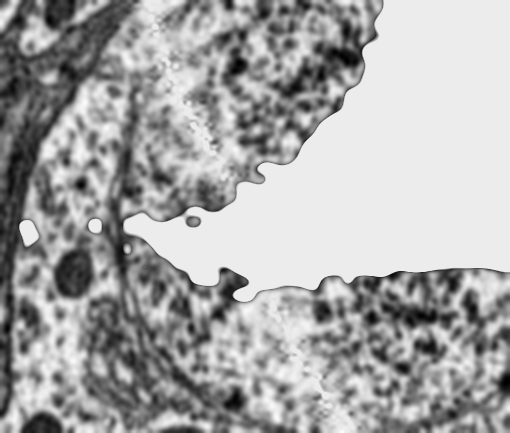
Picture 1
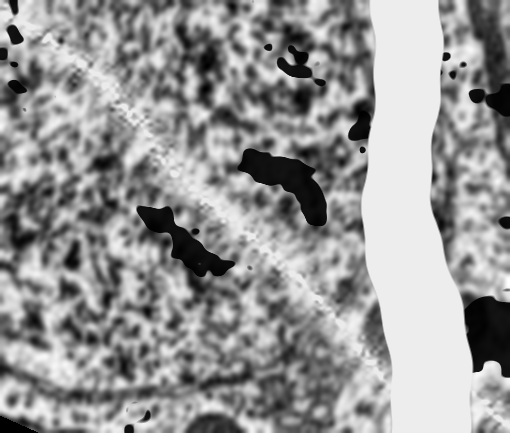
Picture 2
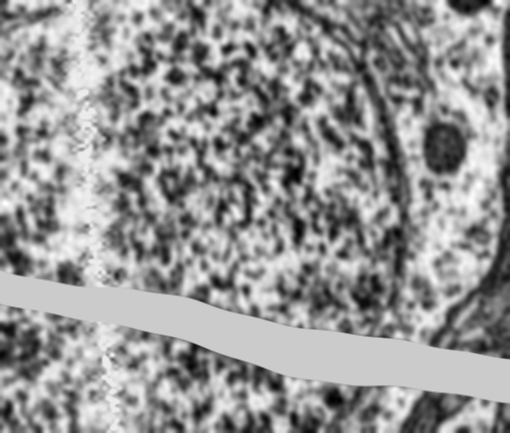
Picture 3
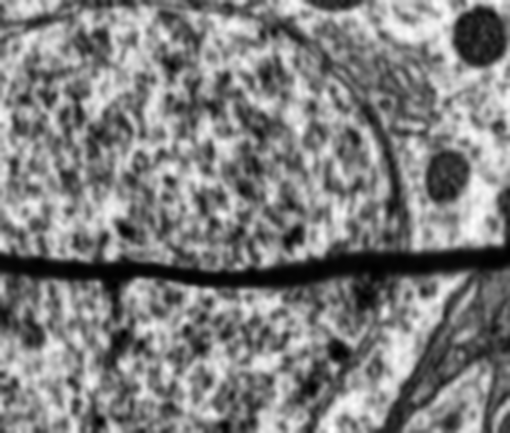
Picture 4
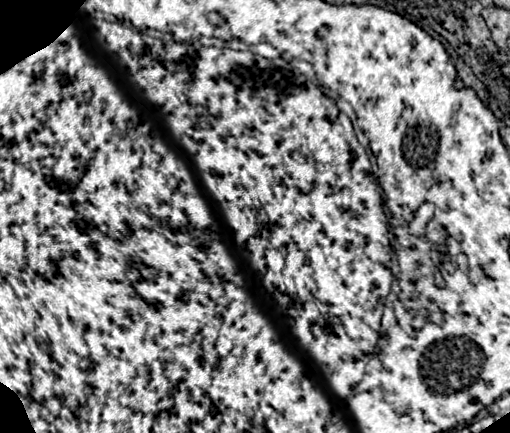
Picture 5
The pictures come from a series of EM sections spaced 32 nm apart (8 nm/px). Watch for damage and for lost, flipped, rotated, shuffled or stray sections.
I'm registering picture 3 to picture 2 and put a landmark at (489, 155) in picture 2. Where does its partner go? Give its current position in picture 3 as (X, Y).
(427, 324)

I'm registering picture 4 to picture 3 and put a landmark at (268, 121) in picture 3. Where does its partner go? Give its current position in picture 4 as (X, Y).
(269, 169)

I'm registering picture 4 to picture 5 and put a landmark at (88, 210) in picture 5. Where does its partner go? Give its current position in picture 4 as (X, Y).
(125, 300)

